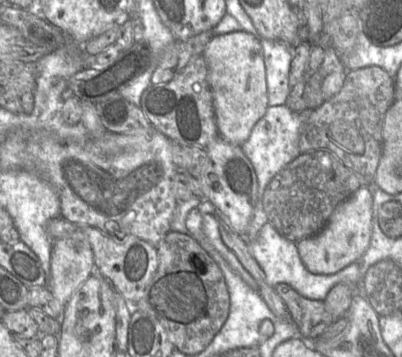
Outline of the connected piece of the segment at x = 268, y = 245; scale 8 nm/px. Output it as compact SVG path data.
M269 221L262 226L256 239L247 241L247 245L251 255L263 270L266 282L272 287L286 283L302 296L320 301L324 301L329 291L339 283L349 285L352 288L352 296L357 293L355 286L360 283L360 278L359 267L356 262L334 274L311 273L302 262L296 243L284 238Z

